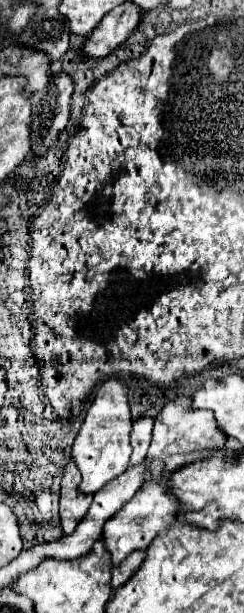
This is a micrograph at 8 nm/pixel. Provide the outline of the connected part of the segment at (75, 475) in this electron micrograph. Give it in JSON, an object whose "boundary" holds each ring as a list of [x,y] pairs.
{"boundary":[[[69,460],[61,480],[61,502],[59,502],[63,534],[71,534],[77,528],[77,524],[83,520],[93,500],[91,494],[79,494],[79,482],[81,482],[79,470]]]}

